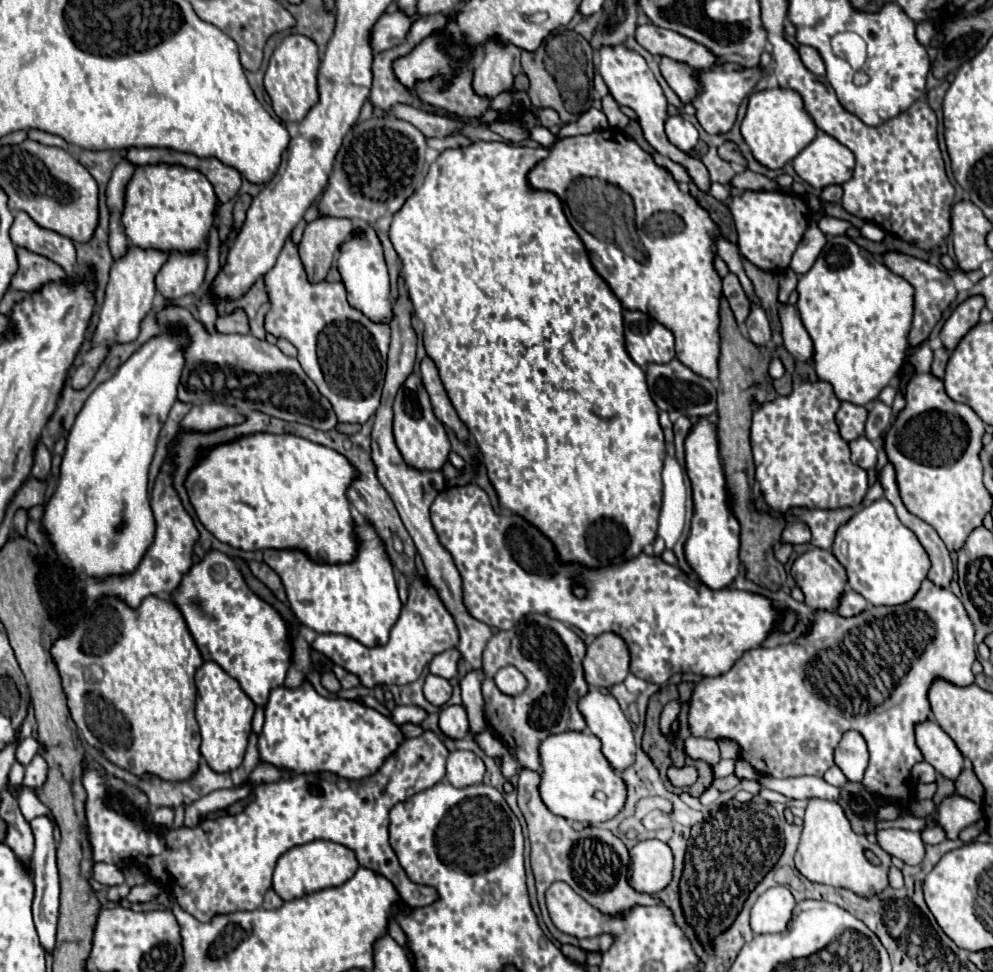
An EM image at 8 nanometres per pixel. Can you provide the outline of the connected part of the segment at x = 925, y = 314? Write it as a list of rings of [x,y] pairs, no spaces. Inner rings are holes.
[[[888,252],[882,256],[882,262],[898,276],[902,276],[910,286],[914,286],[914,322],[912,322],[912,332],[910,332],[910,346],[918,346],[922,340],[926,340],[934,328],[934,324],[940,320],[942,312],[950,306],[950,302],[956,298],[956,288],[952,284],[952,278],[924,262],[924,260],[918,260],[918,258],[912,258],[912,256],[904,256],[904,254],[896,254],[896,252]]]

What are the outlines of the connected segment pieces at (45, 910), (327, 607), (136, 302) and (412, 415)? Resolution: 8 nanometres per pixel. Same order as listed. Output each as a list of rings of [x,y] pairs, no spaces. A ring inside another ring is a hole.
[[[38,816],[30,822],[34,838],[36,838],[36,848],[32,854],[32,870],[34,870],[34,884],[36,884],[36,894],[34,894],[34,924],[36,932],[40,936],[40,942],[44,950],[52,950],[56,942],[56,924],[58,924],[58,898],[60,898],[60,884],[58,884],[58,868],[56,868],[56,842],[54,842],[54,824],[46,816]]]
[[[354,522],[354,536],[358,540],[358,556],[348,564],[320,564],[310,560],[304,550],[264,550],[264,562],[282,578],[290,608],[304,626],[316,632],[344,634],[364,646],[380,646],[388,642],[388,634],[402,610],[394,568],[388,564],[388,556],[384,556],[384,544],[380,544],[380,536],[372,532],[372,524]]]
[[[128,246],[128,252],[120,258],[114,260],[112,270],[110,270],[110,282],[106,288],[106,296],[104,296],[104,304],[98,312],[98,326],[94,332],[94,348],[84,354],[84,364],[80,364],[72,376],[72,386],[74,388],[84,388],[98,364],[104,360],[106,356],[106,348],[110,346],[110,342],[130,342],[138,336],[140,332],[140,320],[152,310],[152,302],[156,296],[156,274],[162,268],[162,264],[168,260],[170,252],[162,252],[162,250],[152,250],[152,248],[138,248],[138,246]]]
[[[410,374],[402,388],[396,394],[394,402],[394,438],[400,454],[408,462],[408,466],[416,470],[438,472],[448,460],[450,440],[444,430],[444,424],[434,416],[434,408],[428,400],[428,392],[418,374]]]

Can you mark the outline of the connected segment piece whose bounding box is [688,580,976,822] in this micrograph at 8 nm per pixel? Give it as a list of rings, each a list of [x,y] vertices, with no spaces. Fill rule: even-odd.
[[[924,580],[916,596],[906,604],[868,606],[860,616],[850,618],[844,618],[838,612],[816,610],[810,628],[794,642],[744,652],[728,672],[714,678],[702,678],[696,684],[688,724],[692,736],[736,740],[742,750],[740,758],[750,762],[760,774],[774,778],[804,774],[822,776],[834,765],[834,750],[842,734],[846,730],[856,730],[866,740],[870,752],[870,764],[862,784],[880,800],[876,822],[896,820],[904,812],[910,814],[910,804],[916,796],[912,768],[922,762],[924,756],[920,756],[920,748],[916,748],[912,728],[932,714],[928,688],[936,678],[944,678],[954,686],[974,684],[974,674],[970,670],[974,660],[974,628],[962,602],[950,590]],[[866,642],[874,642],[874,648]]]

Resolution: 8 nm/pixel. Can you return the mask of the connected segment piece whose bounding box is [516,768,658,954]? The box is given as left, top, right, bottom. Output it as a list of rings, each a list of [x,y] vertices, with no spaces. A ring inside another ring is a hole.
[[[520,768],[518,774],[520,774],[520,782],[516,788],[518,790],[518,806],[526,818],[526,824],[528,824],[528,838],[532,844],[530,862],[532,862],[532,872],[536,878],[538,904],[542,910],[542,918],[544,918],[548,930],[552,932],[552,936],[560,944],[572,944],[572,946],[578,946],[586,952],[600,952],[602,954],[612,946],[612,942],[614,942],[612,934],[600,934],[594,938],[578,940],[578,938],[572,938],[572,936],[554,928],[554,924],[550,922],[546,904],[544,904],[544,892],[552,882],[556,882],[556,880],[566,882],[576,894],[586,898],[596,910],[604,912],[606,916],[622,916],[624,912],[628,912],[628,908],[634,908],[636,904],[654,906],[654,904],[658,904],[658,900],[650,894],[640,894],[634,888],[630,888],[630,884],[628,884],[628,860],[630,858],[628,858],[626,846],[622,844],[622,840],[618,836],[614,836],[610,830],[594,828],[594,826],[588,826],[582,832],[576,832],[574,828],[570,828],[566,818],[552,814],[546,808],[546,804],[542,802],[540,794],[538,794],[538,784],[540,784],[538,772]]]

